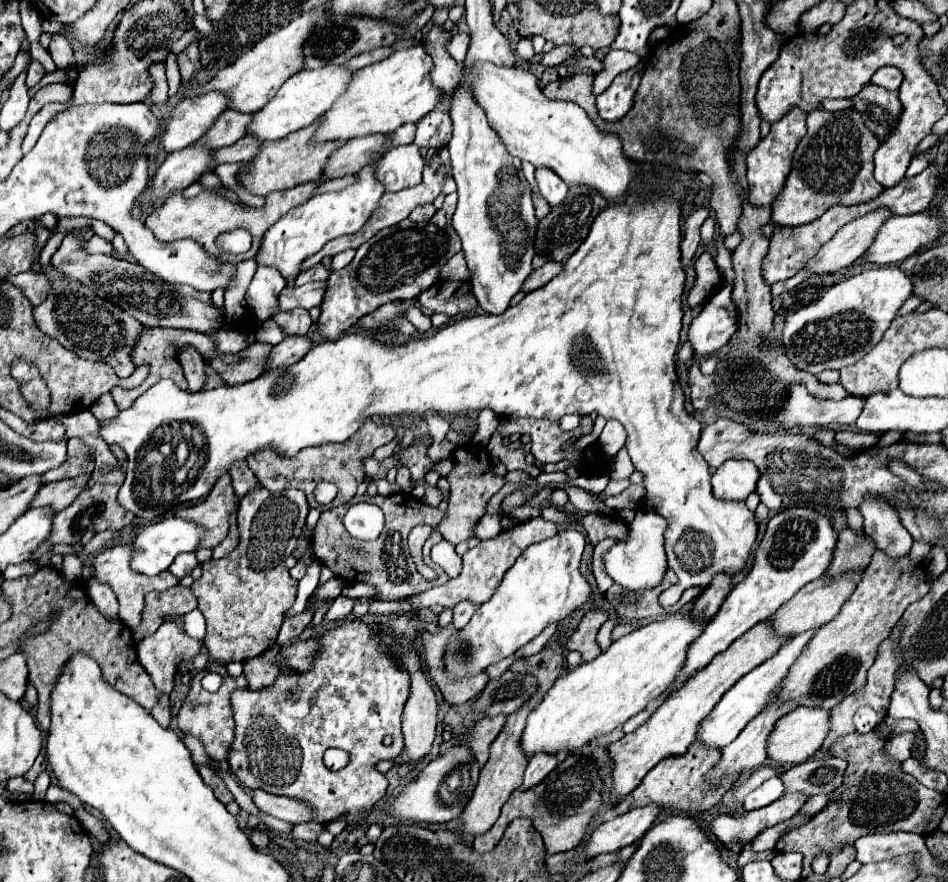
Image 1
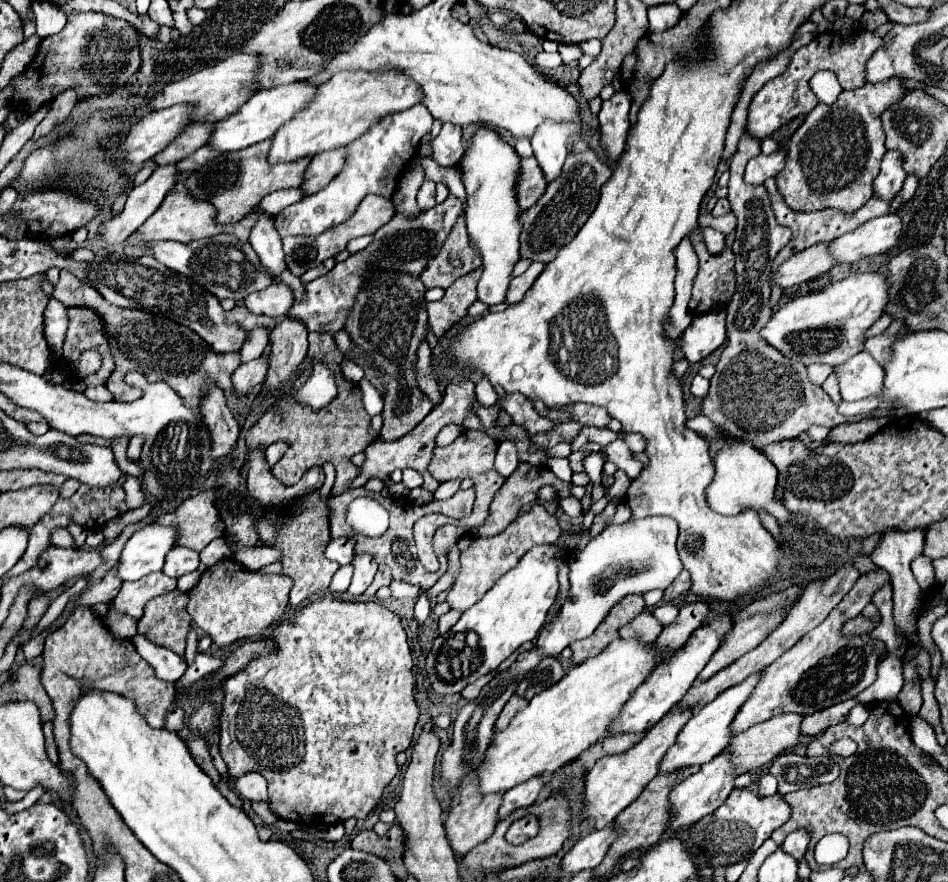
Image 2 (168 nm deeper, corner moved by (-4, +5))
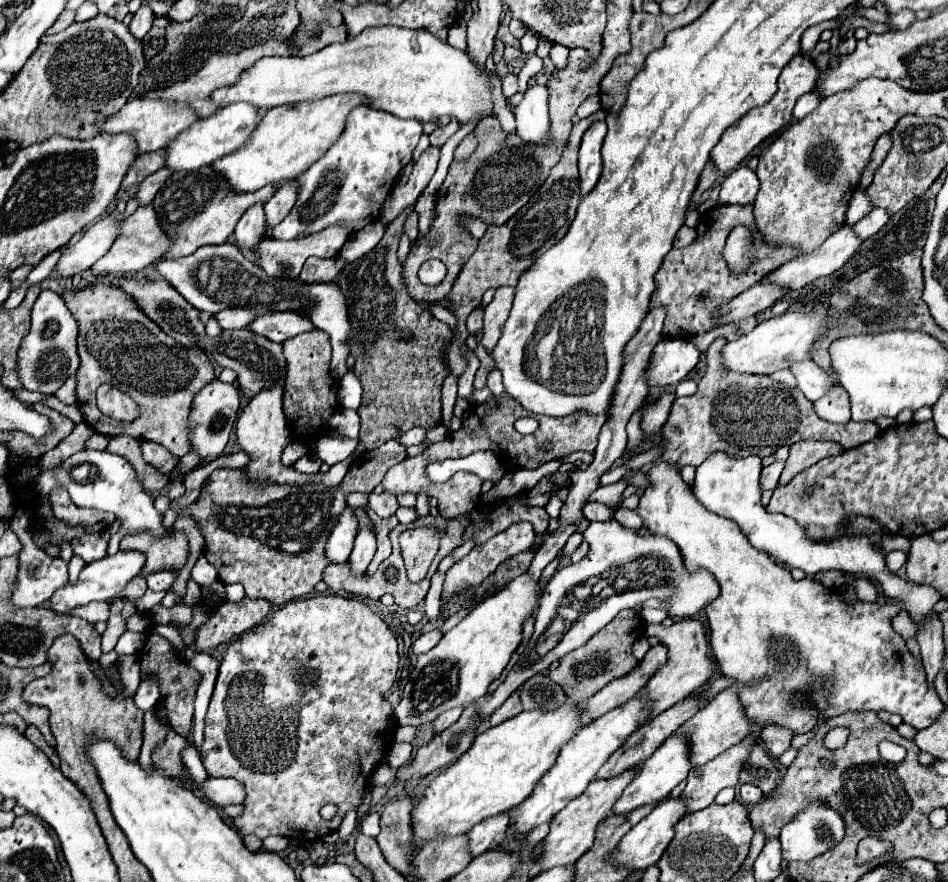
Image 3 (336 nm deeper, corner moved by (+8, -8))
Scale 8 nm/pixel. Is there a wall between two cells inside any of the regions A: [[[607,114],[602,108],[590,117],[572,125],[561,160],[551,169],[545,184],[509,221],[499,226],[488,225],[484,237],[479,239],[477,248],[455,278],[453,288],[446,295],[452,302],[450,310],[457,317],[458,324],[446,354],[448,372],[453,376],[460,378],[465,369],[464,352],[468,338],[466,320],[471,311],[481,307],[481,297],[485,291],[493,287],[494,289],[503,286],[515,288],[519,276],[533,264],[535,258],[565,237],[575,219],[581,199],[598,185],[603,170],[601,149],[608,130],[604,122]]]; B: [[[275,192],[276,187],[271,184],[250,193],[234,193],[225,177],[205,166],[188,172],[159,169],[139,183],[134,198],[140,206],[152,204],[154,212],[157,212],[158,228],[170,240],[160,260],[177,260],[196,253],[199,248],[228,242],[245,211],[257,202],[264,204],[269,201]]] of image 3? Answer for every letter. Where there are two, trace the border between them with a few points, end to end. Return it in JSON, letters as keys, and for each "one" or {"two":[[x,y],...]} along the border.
{"A":{"two":[[603,122],[593,122],[581,136],[577,153],[577,193],[581,198]]},"B":{"two":[[172,172],[157,190],[152,198],[152,203]]}}

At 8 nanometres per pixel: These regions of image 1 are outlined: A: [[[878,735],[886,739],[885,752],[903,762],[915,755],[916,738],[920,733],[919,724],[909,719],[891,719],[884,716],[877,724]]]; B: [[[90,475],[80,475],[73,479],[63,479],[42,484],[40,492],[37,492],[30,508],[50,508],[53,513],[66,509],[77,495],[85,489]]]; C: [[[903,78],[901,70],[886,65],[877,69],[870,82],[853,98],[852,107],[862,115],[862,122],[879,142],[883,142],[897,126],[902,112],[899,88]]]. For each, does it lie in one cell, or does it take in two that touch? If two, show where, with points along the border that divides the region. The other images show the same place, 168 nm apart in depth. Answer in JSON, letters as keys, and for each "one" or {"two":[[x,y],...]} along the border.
{"A":{"two":[[917,735],[912,731],[905,731],[886,740]]},"B":"one","C":{"two":[[869,82],[890,90],[898,90]]}}

